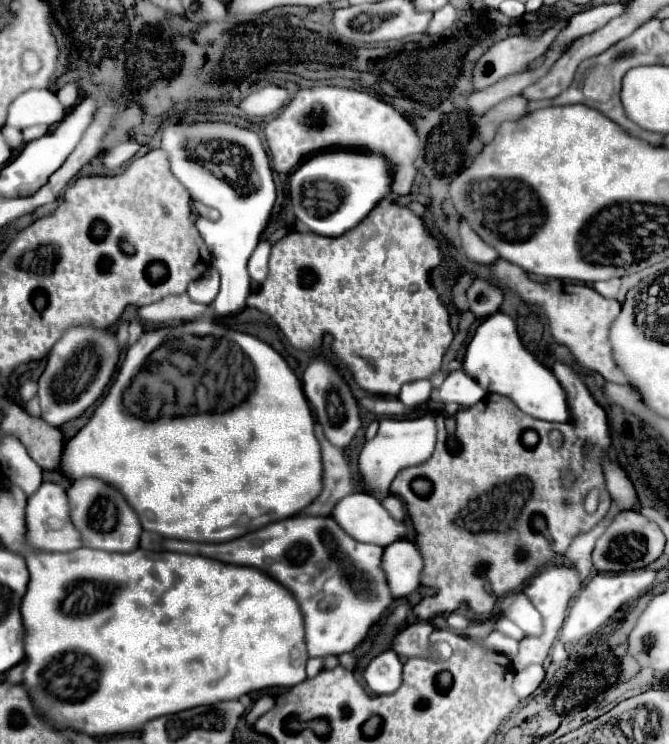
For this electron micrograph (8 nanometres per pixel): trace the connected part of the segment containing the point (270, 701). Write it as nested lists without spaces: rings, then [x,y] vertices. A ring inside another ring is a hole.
[[[262,696],[262,698],[258,698],[256,704],[252,706],[252,710],[246,714],[246,724],[252,728],[254,722],[256,722],[262,714],[266,714],[268,710],[274,708],[274,704],[276,704],[276,700],[274,700],[272,696]]]

